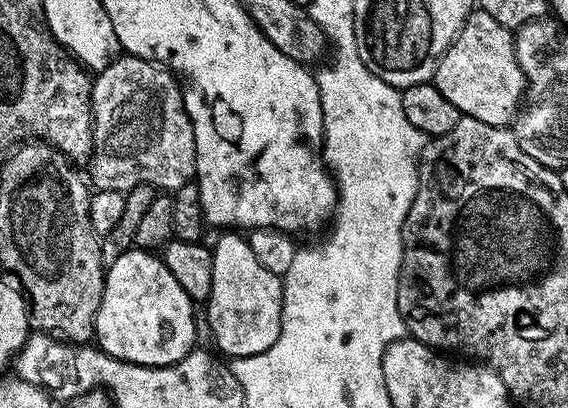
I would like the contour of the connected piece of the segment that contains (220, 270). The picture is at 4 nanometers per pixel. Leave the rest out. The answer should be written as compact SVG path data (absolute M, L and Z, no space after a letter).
M227 230L220 236L223 237L211 248L213 282L212 292L205 301L207 324L215 339L214 347L224 357L256 356L269 350L281 334L283 278L257 262L257 254L253 254L246 235Z

